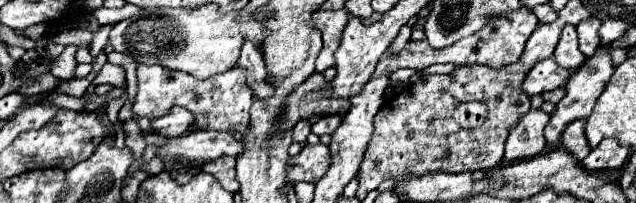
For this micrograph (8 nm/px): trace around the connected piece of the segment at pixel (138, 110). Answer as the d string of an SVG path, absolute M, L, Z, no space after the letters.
M139 66L137 84L139 84L139 92L133 104L133 112L137 116L159 118L165 116L173 106L181 106L193 112L195 116L193 126L189 126L189 132L195 130L243 132L249 124L249 108L253 104L253 94L245 82L245 70L239 66L235 70L227 70L207 80L197 80L191 78L191 74L167 70L163 66Z

